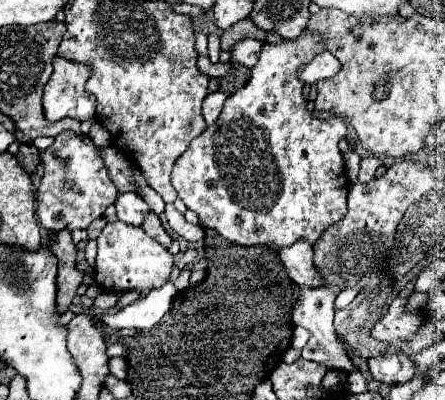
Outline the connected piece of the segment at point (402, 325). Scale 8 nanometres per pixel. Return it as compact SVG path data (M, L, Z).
M400 296L392 300L388 314L386 314L380 322L376 322L376 326L372 328L372 336L374 336L376 340L384 340L384 342L410 340L410 338L416 334L424 312L406 314L406 312L404 312L406 300L408 300L408 298L400 298Z

